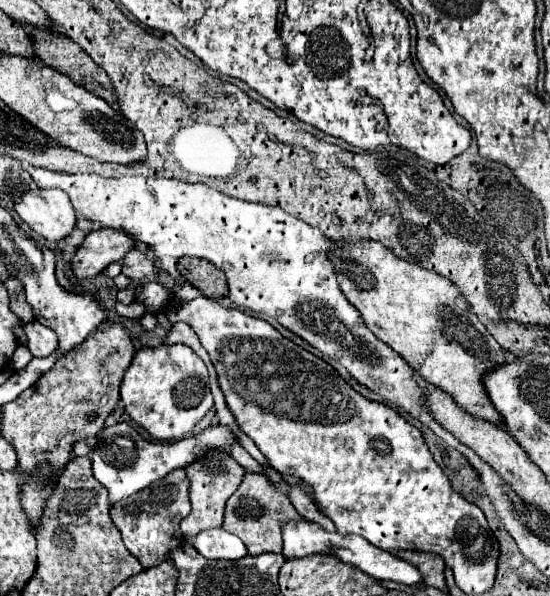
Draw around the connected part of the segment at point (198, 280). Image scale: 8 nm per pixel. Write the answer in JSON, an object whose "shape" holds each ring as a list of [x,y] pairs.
{"shape":[[[185,256],[185,258],[179,258],[177,270],[201,294],[215,296],[215,298],[227,296],[225,274],[221,274],[221,270],[217,270],[217,266],[213,266],[211,262],[201,260],[201,258],[187,258]]]}

